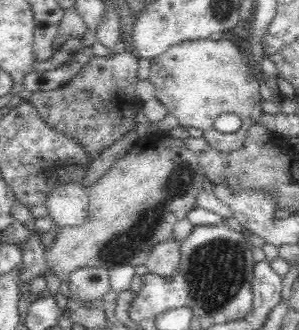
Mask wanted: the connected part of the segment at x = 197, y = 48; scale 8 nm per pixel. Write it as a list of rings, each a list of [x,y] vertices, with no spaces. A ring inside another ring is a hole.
[[[230,35],[225,36],[220,41],[211,41],[207,38],[177,43],[162,55],[151,59],[151,62],[148,79],[155,86],[156,99],[168,109],[168,113],[178,119],[181,127],[201,134],[207,140],[209,146],[212,146],[217,152],[230,153],[236,151],[242,143],[245,143],[249,127],[253,123],[258,123],[258,117],[261,115],[262,97],[260,96],[260,83],[257,81],[257,76],[253,76],[249,71],[243,55],[239,53],[237,42]],[[221,113],[238,115],[242,121],[241,127],[234,133],[223,133],[216,130],[213,122]]]

